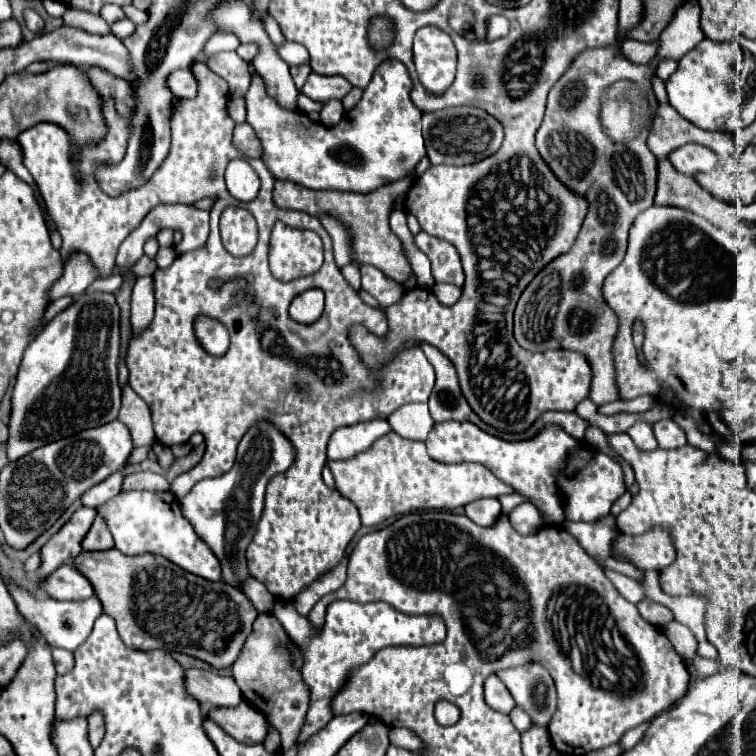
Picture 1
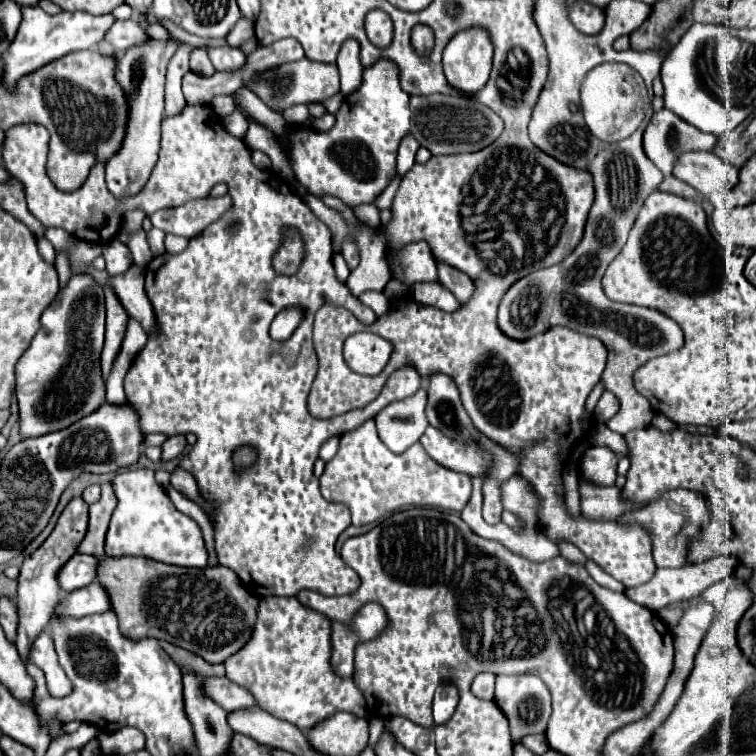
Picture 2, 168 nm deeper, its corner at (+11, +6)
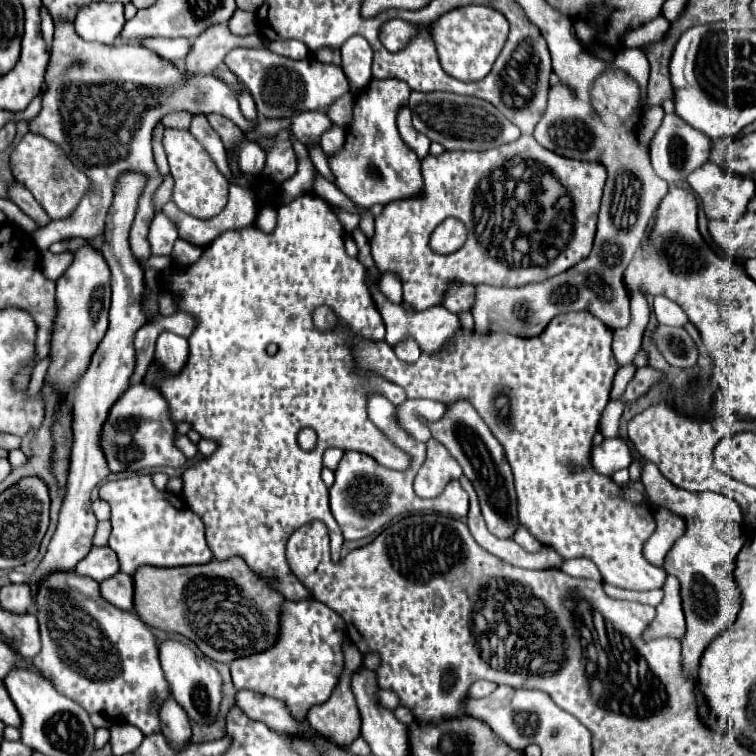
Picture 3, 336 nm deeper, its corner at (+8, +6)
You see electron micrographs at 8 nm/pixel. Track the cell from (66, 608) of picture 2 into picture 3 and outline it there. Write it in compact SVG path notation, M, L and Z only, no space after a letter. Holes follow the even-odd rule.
M117 573L105 581L99 583L99 595L105 603L123 609L123 611L133 611L131 597L133 597L133 587L131 587L131 575L127 573Z

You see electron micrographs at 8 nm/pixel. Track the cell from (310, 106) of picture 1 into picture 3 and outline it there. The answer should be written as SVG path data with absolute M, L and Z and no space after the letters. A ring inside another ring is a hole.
M345 93L327 109L327 115L335 125L347 127L351 123L351 109L353 109L353 95Z

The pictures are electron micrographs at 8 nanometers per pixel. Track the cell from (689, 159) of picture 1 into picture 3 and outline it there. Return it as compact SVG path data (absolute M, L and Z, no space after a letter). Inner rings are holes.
M711 161L697 167L687 177L687 183L701 197L703 211L709 219L739 219L745 213L747 203L755 191L753 179L729 173Z

